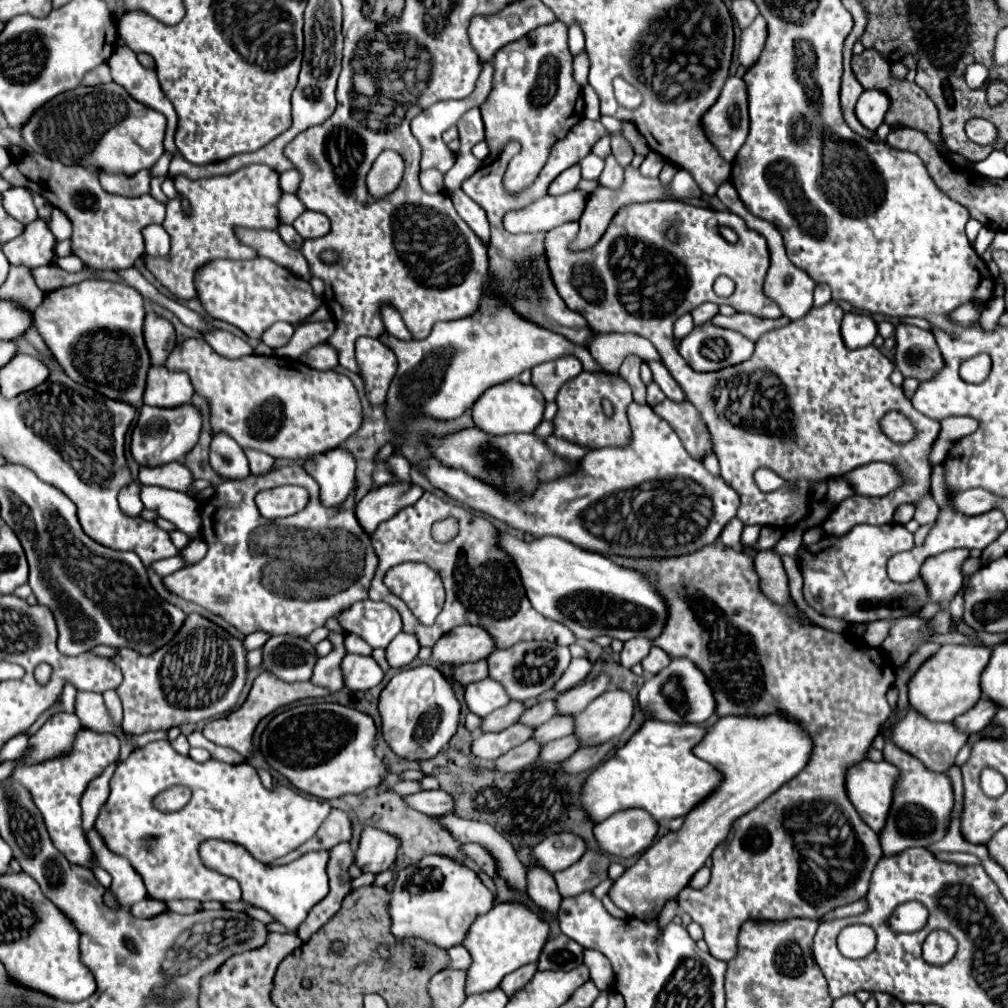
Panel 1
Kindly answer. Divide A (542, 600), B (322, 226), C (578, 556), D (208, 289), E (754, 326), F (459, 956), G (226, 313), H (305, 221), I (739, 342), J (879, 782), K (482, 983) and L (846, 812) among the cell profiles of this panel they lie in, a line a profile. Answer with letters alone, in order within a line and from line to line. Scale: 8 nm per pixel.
A C
B H
D G
E
F
I
J
K
L

